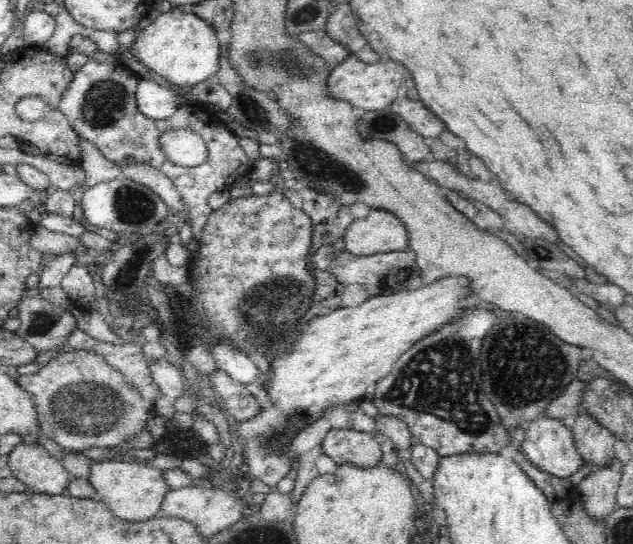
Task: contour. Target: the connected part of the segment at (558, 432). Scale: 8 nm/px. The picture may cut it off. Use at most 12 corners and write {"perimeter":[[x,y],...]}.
{"perimeter":[[540,415],[520,443],[536,468],[562,479],[583,459],[573,433]]}

